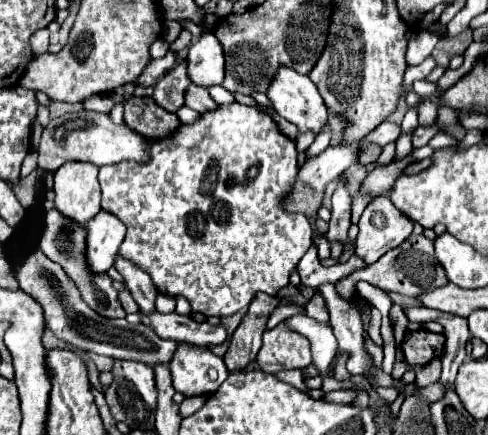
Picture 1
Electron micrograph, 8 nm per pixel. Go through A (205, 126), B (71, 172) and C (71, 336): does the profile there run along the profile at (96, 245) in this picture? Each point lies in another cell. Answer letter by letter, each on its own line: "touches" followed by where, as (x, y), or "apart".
A: touches (120, 222)
B: touches (93, 216)
C: apart

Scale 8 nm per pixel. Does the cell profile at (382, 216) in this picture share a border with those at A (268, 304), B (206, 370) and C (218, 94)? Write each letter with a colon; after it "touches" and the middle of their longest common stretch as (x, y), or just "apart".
A: apart
B: apart
C: apart

